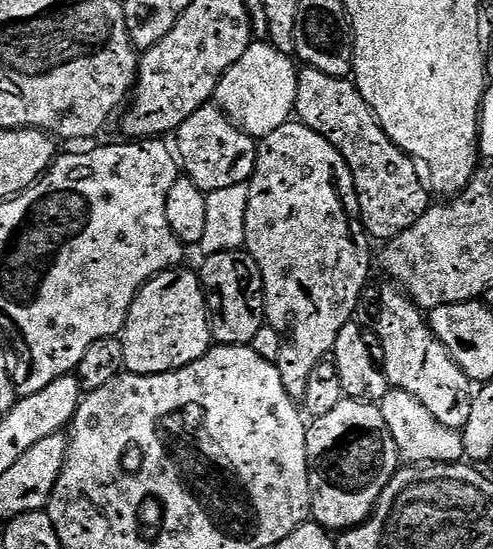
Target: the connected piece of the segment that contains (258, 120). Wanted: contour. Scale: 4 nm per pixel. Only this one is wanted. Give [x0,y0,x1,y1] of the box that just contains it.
[213,40,299,139]

